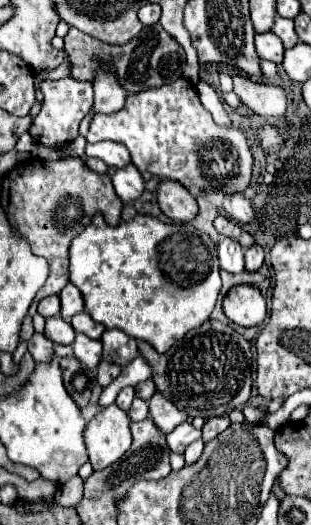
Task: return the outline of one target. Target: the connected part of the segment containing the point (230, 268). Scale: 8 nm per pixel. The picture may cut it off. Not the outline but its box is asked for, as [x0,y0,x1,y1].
[217,238,245,274]

